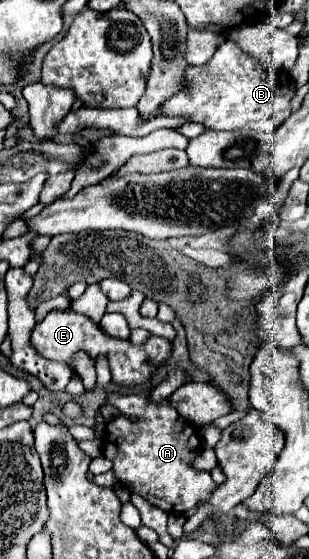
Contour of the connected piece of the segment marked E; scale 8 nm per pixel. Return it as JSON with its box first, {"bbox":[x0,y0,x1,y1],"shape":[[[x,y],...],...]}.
{"bbox":[30,309,172,387],"shape":[[[52,309],[52,311],[48,311],[48,315],[40,323],[34,325],[34,329],[30,333],[30,345],[44,359],[66,363],[72,369],[74,375],[78,375],[76,369],[74,369],[74,355],[76,353],[84,351],[94,363],[102,355],[102,357],[108,359],[110,373],[112,373],[112,383],[116,383],[120,387],[136,387],[136,385],[150,383],[152,377],[154,377],[154,373],[162,365],[166,365],[166,361],[170,359],[170,353],[172,353],[172,341],[168,341],[166,337],[152,335],[152,337],[146,339],[146,343],[134,345],[128,339],[116,339],[116,337],[108,335],[88,315],[76,313],[74,309],[66,309],[66,311]]]}

